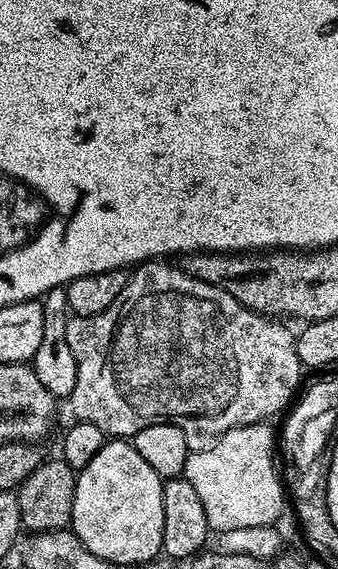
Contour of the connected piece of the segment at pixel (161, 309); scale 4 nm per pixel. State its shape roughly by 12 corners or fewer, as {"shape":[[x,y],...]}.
{"shape":[[150,260],[64,323],[74,414],[121,440],[265,422],[284,321]]}

